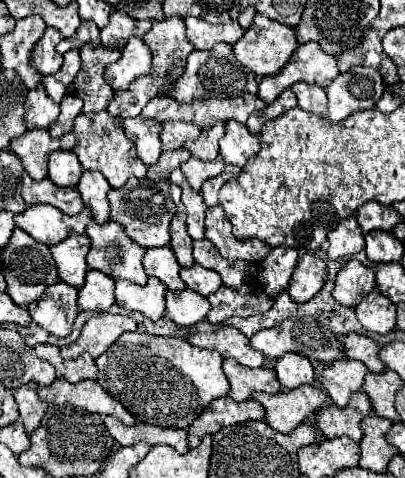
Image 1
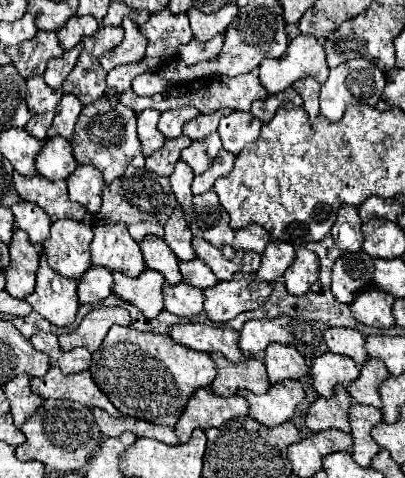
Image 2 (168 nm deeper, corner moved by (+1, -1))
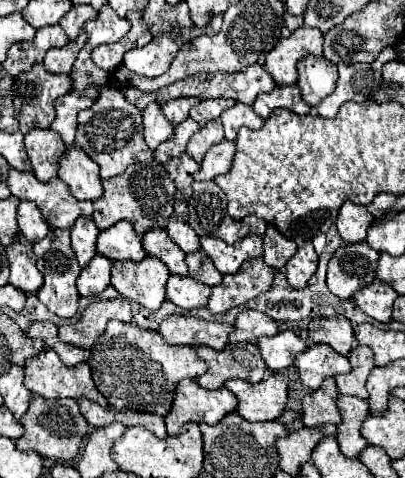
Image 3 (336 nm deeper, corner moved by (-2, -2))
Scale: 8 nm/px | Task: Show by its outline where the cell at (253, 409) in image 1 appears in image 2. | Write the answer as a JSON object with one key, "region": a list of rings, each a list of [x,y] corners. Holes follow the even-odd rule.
{"region":[[[197,389],[191,395],[191,401],[187,401],[185,411],[175,425],[175,433],[179,443],[187,443],[195,427],[219,427],[225,421],[243,415],[247,415],[247,401],[243,397],[219,397],[209,389]]]}

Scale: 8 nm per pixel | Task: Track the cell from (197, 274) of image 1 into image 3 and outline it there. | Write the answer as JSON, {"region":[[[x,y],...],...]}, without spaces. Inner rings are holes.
{"region":[[[202,250],[194,252],[194,254],[186,254],[186,256],[202,256],[198,264],[190,264],[190,270],[188,270],[190,278],[194,278],[196,282],[202,282],[202,284],[208,284],[208,286],[218,286],[218,282],[222,282],[222,274],[214,268],[210,258]]]}

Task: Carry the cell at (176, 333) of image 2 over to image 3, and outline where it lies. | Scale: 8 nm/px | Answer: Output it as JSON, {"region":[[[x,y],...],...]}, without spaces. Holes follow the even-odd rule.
{"region":[[[168,316],[158,332],[168,344],[184,346],[210,346],[222,350],[228,344],[228,336],[234,328],[218,322],[206,322],[192,316]]]}

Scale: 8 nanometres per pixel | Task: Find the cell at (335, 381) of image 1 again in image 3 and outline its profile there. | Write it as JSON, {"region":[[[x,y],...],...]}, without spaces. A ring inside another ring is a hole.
{"region":[[[314,344],[310,350],[298,354],[294,366],[300,372],[300,382],[312,390],[318,390],[328,376],[348,374],[352,370],[348,358],[330,350],[326,344]]]}

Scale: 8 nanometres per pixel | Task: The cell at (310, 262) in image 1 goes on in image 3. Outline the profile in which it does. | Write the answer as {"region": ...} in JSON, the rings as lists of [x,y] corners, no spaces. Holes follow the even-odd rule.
{"region":[[[304,242],[298,252],[294,254],[294,258],[286,264],[286,280],[292,288],[302,290],[308,286],[308,280],[314,276],[318,266],[318,254],[312,246],[312,242]]]}

